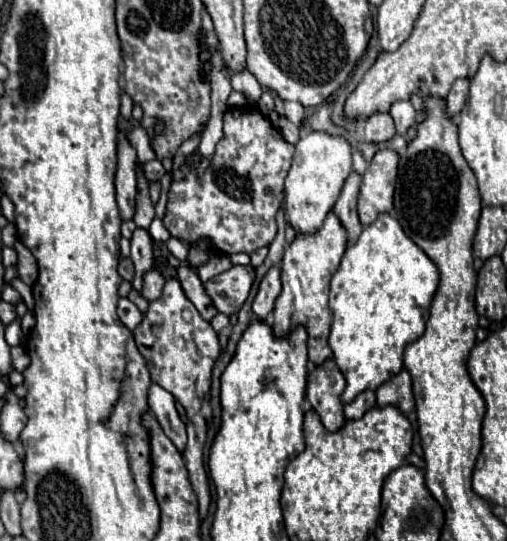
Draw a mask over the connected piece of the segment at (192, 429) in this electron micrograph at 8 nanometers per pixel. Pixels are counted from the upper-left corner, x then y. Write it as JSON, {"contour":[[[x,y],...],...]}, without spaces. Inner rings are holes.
{"contour":[[[168,280],[162,296],[154,302],[150,302],[142,322],[134,328],[134,340],[144,356],[148,370],[152,374],[152,382],[168,390],[182,406],[186,412],[186,432],[188,432],[188,444],[184,450],[184,460],[186,468],[190,472],[190,482],[194,486],[194,492],[198,496],[200,504],[200,516],[204,518],[210,506],[210,488],[208,488],[208,478],[204,470],[204,460],[202,460],[202,448],[206,442],[206,420],[200,414],[202,400],[210,388],[210,372],[212,366],[220,354],[220,342],[216,330],[206,322],[194,304],[186,298],[182,286],[178,280]]]}

